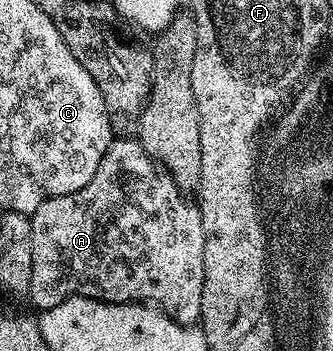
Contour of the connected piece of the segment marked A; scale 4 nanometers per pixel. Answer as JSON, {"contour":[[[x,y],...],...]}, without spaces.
{"contour":[[[112,138],[109,149],[105,149],[105,157],[101,157],[101,165],[97,165],[97,173],[81,189],[68,195],[55,195],[46,199],[38,209],[31,212],[31,241],[33,261],[29,289],[27,295],[40,312],[48,311],[53,305],[61,305],[71,295],[87,295],[91,299],[102,299],[105,303],[146,303],[158,305],[177,323],[195,325],[201,313],[201,289],[203,288],[203,258],[205,257],[205,233],[201,225],[201,213],[194,202],[186,199],[184,192],[175,184],[175,179],[168,171],[164,171],[158,162],[150,159],[141,146],[138,138]]]}

